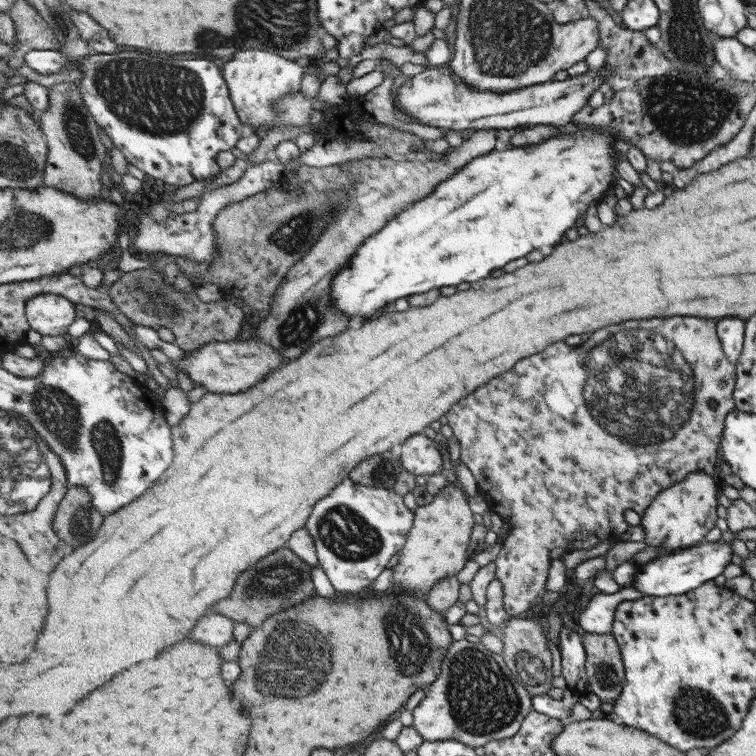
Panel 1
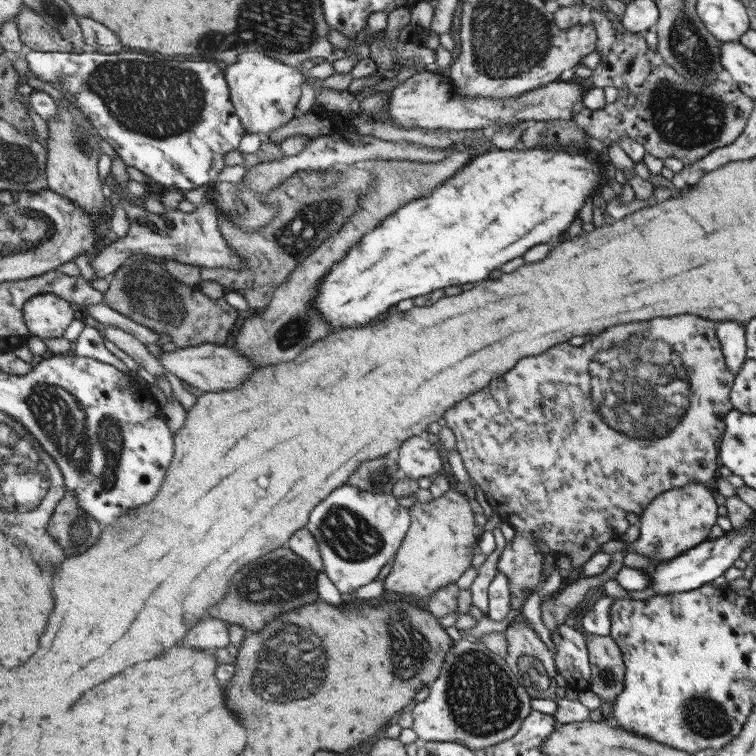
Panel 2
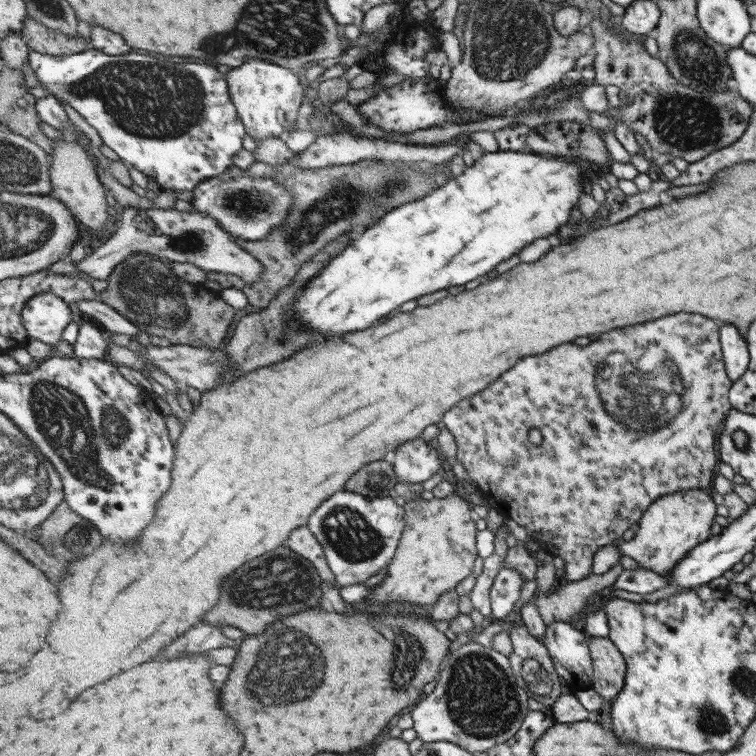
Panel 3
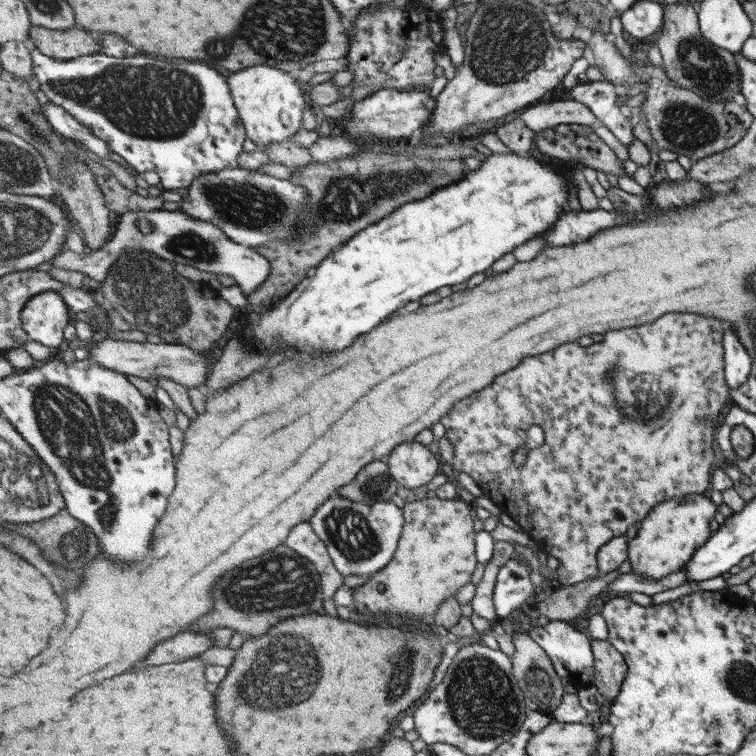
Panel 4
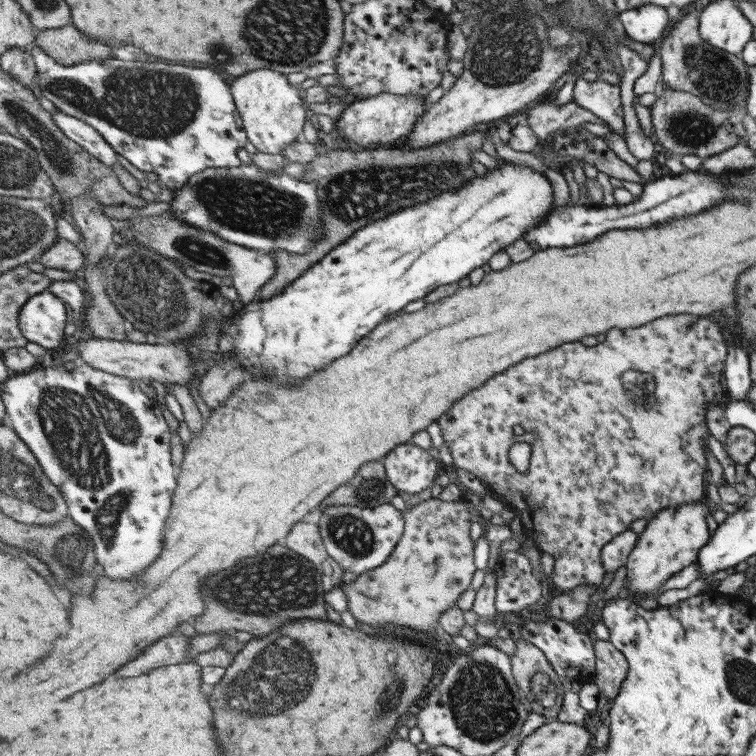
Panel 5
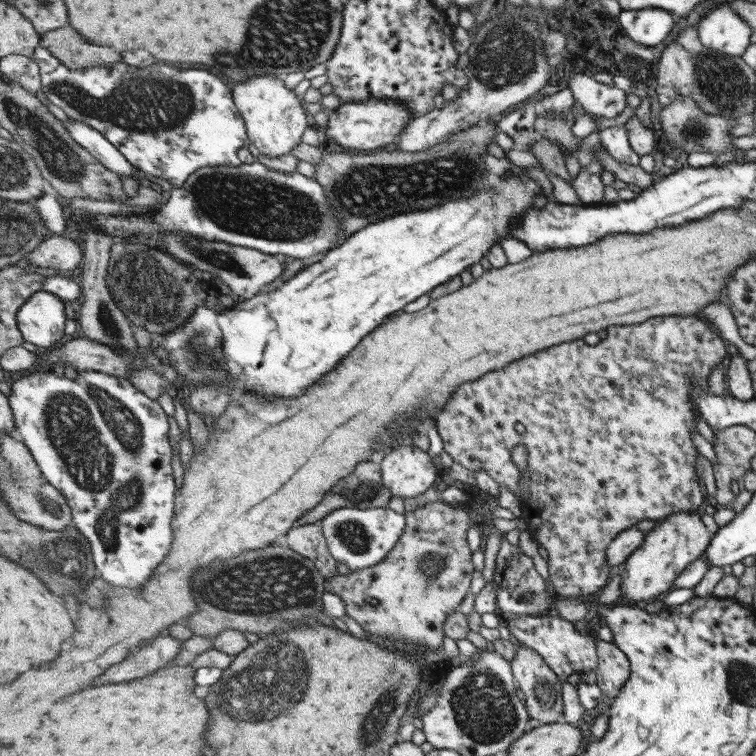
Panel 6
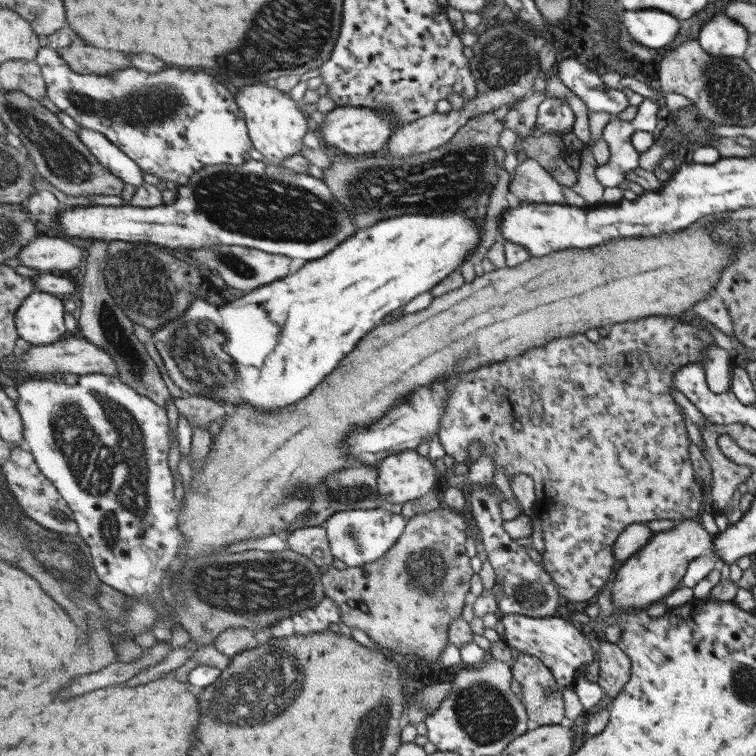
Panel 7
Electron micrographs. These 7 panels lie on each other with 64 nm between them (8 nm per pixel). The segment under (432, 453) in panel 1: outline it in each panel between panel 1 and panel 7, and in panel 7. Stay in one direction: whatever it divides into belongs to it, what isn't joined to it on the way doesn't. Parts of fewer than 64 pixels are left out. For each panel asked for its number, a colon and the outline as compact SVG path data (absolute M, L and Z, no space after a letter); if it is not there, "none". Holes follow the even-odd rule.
2: M421 436L411 438L403 444L403 448L399 450L397 462L399 462L403 476L407 476L411 480L425 478L441 468L441 460L439 460L437 450L433 448L433 444L421 440Z
3: M421 438L403 444L395 450L395 472L403 484L421 484L439 468L437 452L431 450Z
4: M417 442L399 446L389 456L389 466L393 480L407 490L421 490L437 474L435 456Z
5: M413 442L395 448L383 464L391 486L403 494L423 494L437 476L437 462Z
6: M401 446L391 450L387 456L379 458L383 466L385 490L395 500L421 498L433 484L437 470L427 456L417 446Z
7: M403 452L403 454L395 454L387 460L383 460L383 464L379 466L379 488L377 488L377 506L379 508L391 508L391 506L407 506L409 502L419 502L419 498L423 498L423 494L427 496L429 488L433 486L435 474L433 474L433 466L429 464L427 458L421 458L417 452Z

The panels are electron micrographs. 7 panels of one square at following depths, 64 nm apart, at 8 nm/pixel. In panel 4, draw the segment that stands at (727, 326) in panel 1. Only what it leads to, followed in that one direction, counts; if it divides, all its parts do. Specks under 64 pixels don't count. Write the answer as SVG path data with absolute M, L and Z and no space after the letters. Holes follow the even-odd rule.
M727 328L723 332L723 374L725 374L725 384L729 390L737 390L747 384L747 378L751 374L751 356L745 350L745 346L739 342L735 328Z

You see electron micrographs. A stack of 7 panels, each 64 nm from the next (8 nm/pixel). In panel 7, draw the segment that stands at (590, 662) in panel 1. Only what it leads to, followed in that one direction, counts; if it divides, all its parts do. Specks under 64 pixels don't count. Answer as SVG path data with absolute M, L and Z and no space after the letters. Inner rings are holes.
M601 640L601 646L597 652L599 652L597 684L603 688L603 692L607 696L615 698L631 678L631 660L617 644L609 644L603 640Z

